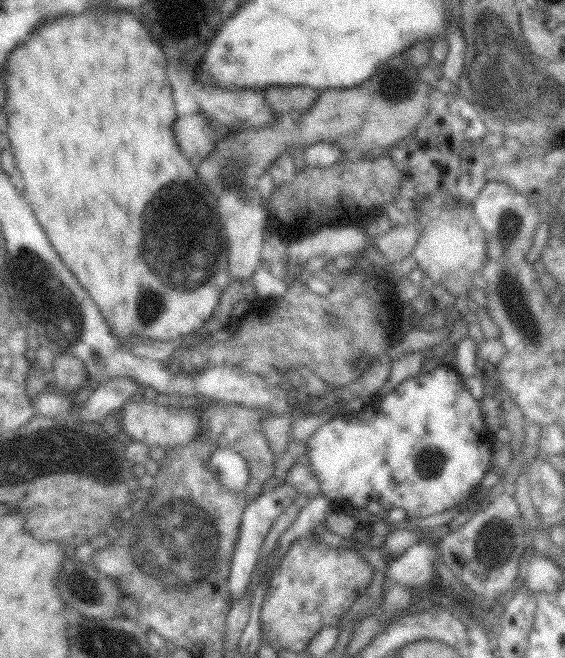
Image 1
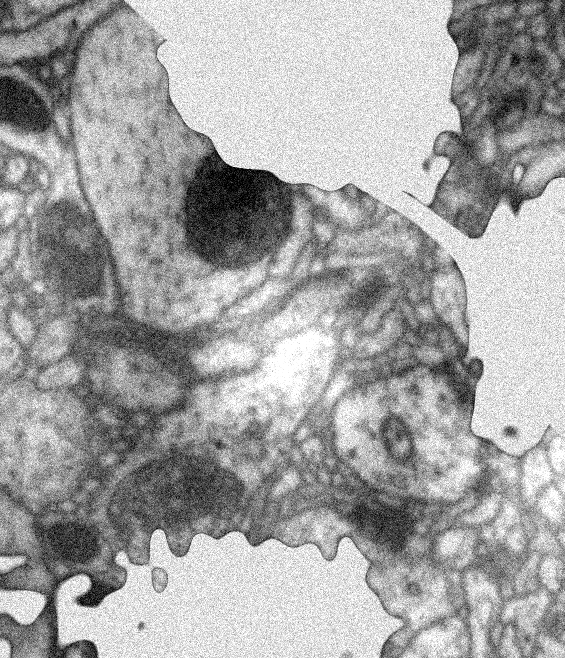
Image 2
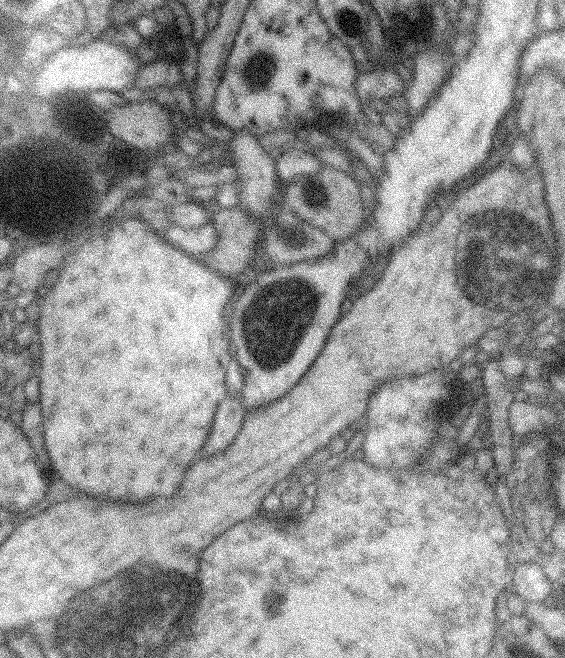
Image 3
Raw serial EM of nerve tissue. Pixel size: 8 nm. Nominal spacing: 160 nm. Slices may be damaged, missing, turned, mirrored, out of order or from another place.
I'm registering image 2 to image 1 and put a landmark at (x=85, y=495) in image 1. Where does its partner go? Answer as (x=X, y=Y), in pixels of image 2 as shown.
(x=86, y=455)

